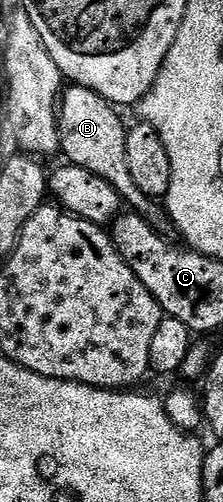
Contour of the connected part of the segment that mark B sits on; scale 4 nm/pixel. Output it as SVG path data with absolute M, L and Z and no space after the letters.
M70 84L59 98L57 110L57 134L61 137L60 152L65 153L64 160L71 165L78 165L95 175L100 175L119 191L122 202L130 210L136 211L141 218L161 236L172 238L175 230L173 221L164 208L154 198L143 195L127 168L127 125L121 122L116 108L99 96L95 91L82 85Z

